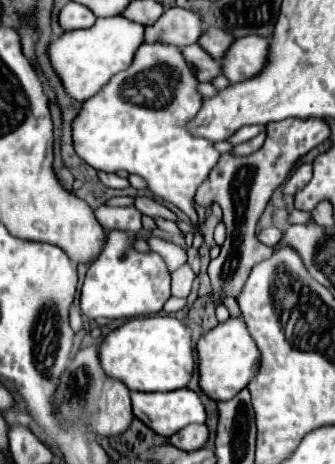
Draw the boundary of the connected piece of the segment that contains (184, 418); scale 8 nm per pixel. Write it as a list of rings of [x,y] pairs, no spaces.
[[[191,389],[167,393],[131,393],[133,415],[157,435],[171,437],[191,423],[205,423],[205,409]]]

